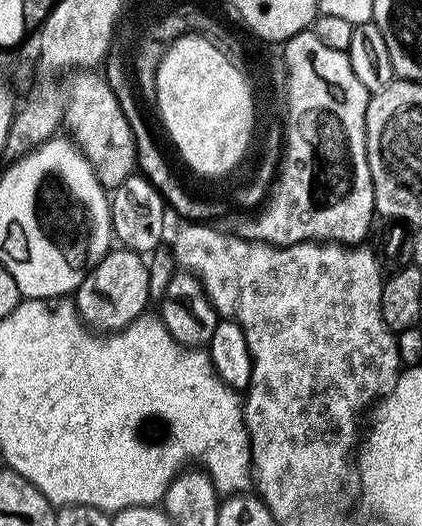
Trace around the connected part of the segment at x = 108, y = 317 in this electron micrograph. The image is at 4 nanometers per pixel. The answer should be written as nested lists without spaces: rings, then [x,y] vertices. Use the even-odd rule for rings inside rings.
[[[126,249],[118,250],[109,252],[96,267],[94,264],[73,295],[83,322],[95,329],[118,329],[148,310],[147,282],[150,273],[144,256]]]

